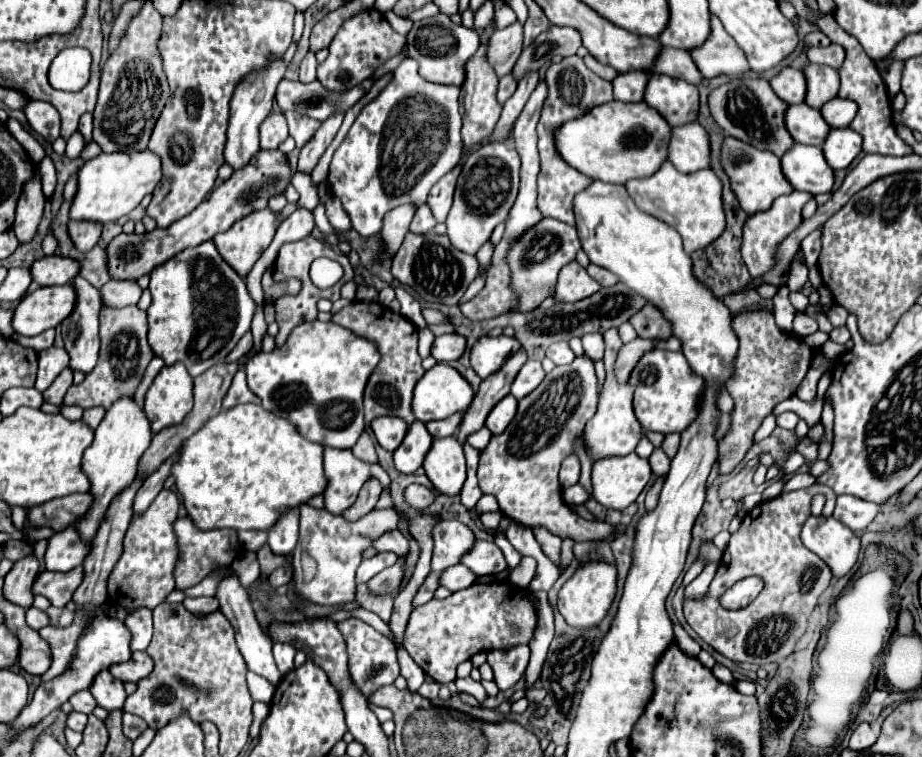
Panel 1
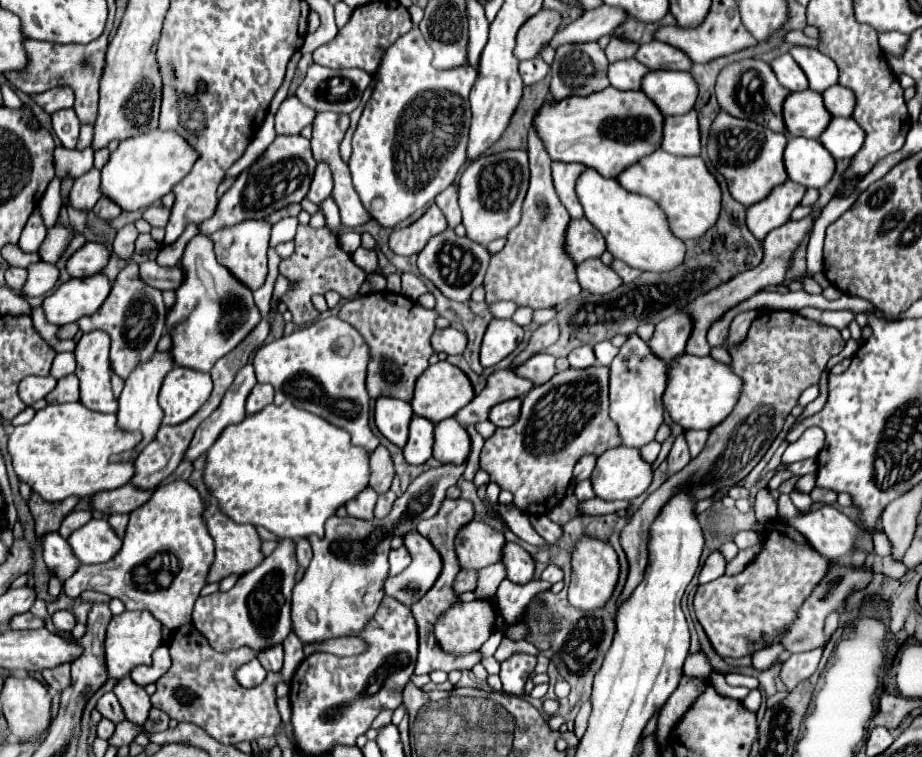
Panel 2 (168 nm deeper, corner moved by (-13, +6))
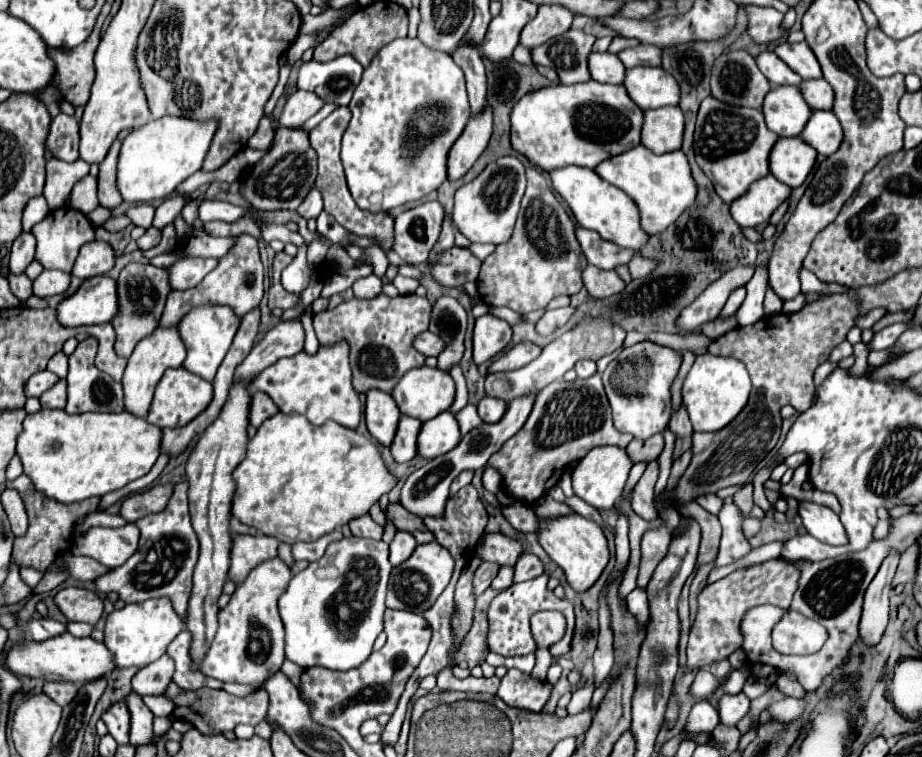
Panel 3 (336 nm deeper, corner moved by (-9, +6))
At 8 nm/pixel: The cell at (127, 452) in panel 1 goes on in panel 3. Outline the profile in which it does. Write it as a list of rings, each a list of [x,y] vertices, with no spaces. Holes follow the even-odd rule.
[[[178,325],[172,327],[156,327],[156,331],[148,337],[144,337],[134,353],[128,359],[124,377],[122,377],[122,385],[124,385],[124,403],[126,403],[126,411],[146,417],[150,403],[152,403],[152,395],[154,395],[154,387],[158,385],[158,379],[164,375],[166,369],[170,367],[180,367],[186,359],[186,347],[184,341],[180,339],[178,333]]]

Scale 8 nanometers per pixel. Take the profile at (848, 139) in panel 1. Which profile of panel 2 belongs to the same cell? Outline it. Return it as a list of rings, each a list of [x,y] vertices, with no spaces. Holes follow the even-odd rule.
[[[832,117],[830,125],[820,137],[820,143],[832,153],[834,159],[852,159],[864,145],[864,129],[850,117]]]

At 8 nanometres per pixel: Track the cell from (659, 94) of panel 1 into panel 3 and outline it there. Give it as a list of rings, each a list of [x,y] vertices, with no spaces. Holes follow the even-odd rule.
[[[632,67],[624,75],[624,87],[630,99],[642,109],[678,105],[680,87],[670,73],[660,67]]]

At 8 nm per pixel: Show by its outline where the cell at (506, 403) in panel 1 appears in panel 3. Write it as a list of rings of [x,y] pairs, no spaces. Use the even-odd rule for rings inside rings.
[[[482,397],[476,407],[478,407],[478,415],[482,417],[482,421],[496,423],[502,419],[502,415],[506,411],[506,401],[496,399],[496,397]]]

